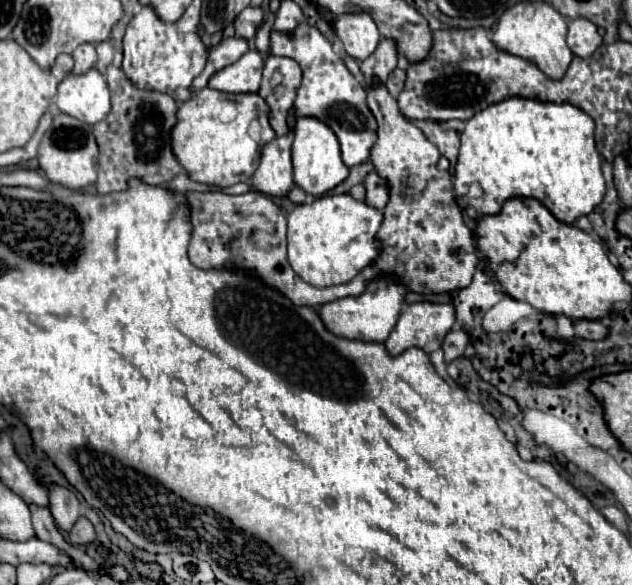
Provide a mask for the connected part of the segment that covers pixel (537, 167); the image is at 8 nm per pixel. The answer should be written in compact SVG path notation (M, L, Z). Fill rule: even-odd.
M507 98L503 102L497 102L497 104L491 104L487 106L485 110L477 112L471 120L465 122L465 130L461 132L461 150L459 150L459 160L457 160L457 166L455 166L455 196L459 200L465 200L465 194L469 190L469 186L473 182L477 182L483 190L483 196L477 200L465 200L465 202L457 202L459 208L475 208L477 210L477 216L495 216L501 212L503 204L509 200L509 198L517 198L517 196L523 196L523 198L535 198L539 202L543 202L543 206L559 220L559 222L565 222L565 224L573 224L579 216L587 216L593 212L593 208L603 200L605 196L605 180L603 180L603 172L601 172L601 158L599 158L599 152L595 148L595 140L593 140L593 130L595 130L595 122L591 116L587 116L581 108L573 106L573 104L549 104L549 102L539 102L539 100L529 100L529 98Z

